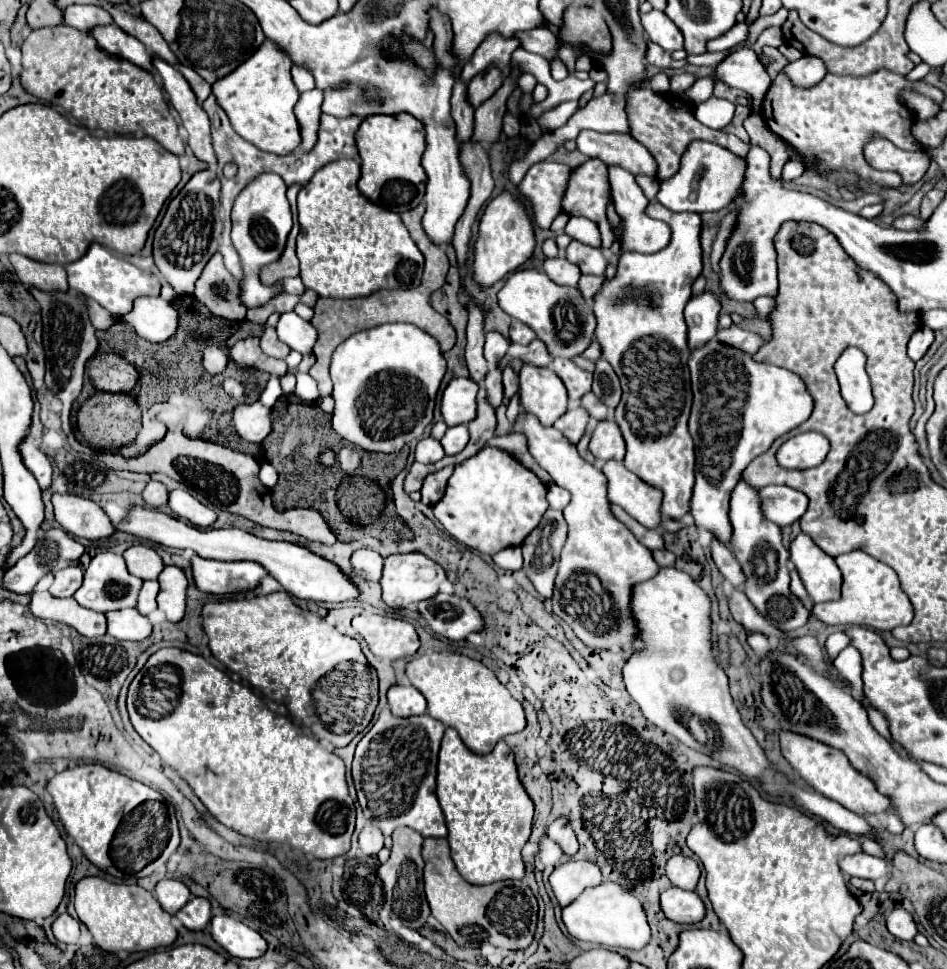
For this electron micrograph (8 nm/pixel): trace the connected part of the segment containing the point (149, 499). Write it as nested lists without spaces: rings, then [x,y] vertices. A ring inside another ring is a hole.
[[[149,482],[147,488],[143,490],[143,500],[149,508],[159,508],[159,506],[165,506],[167,504],[167,488],[161,484],[161,482]]]

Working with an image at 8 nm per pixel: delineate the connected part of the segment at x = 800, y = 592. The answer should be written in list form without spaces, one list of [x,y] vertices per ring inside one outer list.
[[[792,570],[791,592],[793,592],[797,598],[801,598],[801,600],[803,600],[803,604],[811,610],[811,602],[809,602],[809,598],[807,598],[807,592],[805,592],[805,588],[803,588],[803,584],[801,584],[801,578],[799,578],[797,570]]]

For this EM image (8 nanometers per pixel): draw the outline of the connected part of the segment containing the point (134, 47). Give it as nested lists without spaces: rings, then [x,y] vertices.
[[[97,26],[93,30],[93,36],[99,42],[99,46],[105,52],[109,52],[111,56],[125,58],[125,60],[133,62],[135,66],[145,68],[147,72],[153,72],[153,68],[155,68],[153,56],[145,50],[145,46],[137,38],[129,36],[121,28],[117,28],[117,26]]]

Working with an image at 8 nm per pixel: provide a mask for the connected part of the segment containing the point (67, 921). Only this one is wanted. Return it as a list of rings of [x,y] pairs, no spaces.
[[[67,912],[61,914],[55,922],[53,922],[53,936],[59,940],[59,942],[65,942],[65,944],[75,944],[79,940],[79,934],[81,934],[81,922],[71,918]]]

